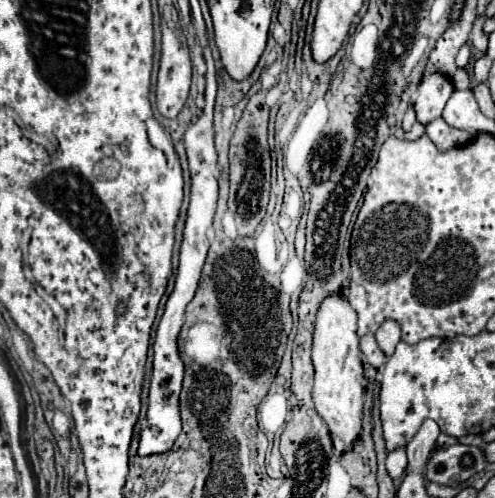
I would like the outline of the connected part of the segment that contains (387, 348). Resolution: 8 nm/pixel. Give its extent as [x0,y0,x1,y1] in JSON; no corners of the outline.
[375,321,401,357]

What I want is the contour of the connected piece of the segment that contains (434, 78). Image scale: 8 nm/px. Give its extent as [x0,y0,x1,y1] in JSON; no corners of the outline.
[415,73,453,125]

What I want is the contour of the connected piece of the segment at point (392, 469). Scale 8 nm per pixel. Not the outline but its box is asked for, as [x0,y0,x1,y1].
[387,449,407,479]

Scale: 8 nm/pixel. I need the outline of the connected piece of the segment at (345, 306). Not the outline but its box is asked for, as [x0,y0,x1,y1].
[311,293,365,445]

